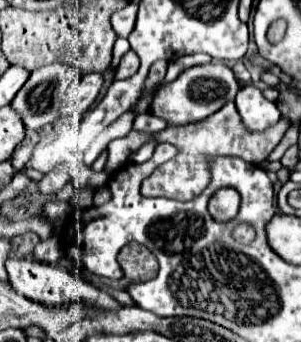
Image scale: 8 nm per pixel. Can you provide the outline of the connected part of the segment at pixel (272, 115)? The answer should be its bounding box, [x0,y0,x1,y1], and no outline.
[235,84,281,131]

